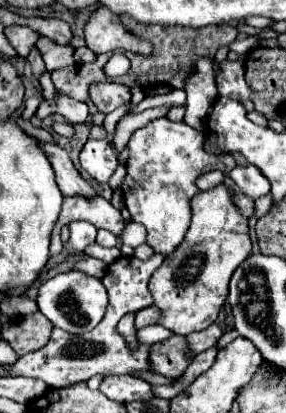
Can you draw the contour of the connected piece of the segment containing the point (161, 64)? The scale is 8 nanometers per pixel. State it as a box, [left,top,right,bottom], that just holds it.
[113,17,237,89]

